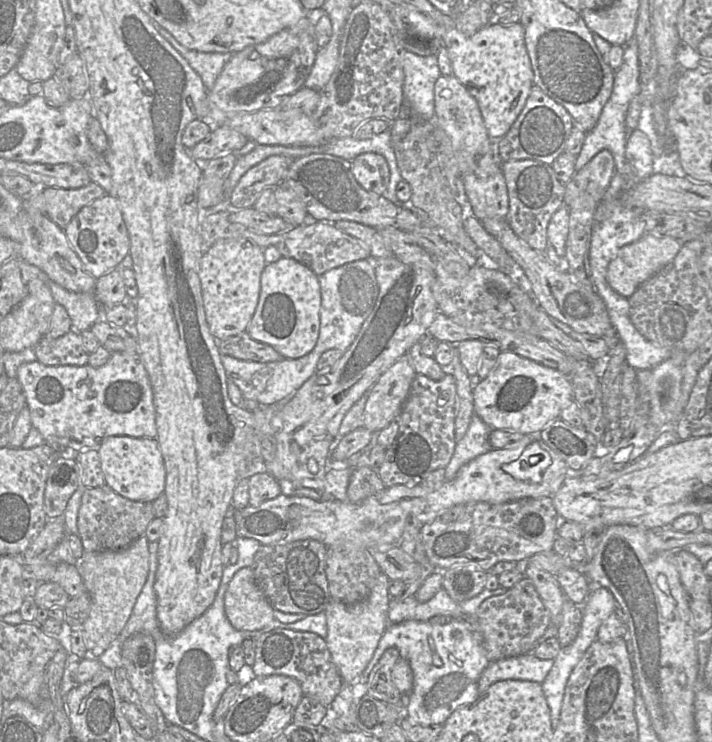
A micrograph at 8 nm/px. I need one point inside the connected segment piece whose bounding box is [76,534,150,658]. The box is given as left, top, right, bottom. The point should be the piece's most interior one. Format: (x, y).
(114, 579)

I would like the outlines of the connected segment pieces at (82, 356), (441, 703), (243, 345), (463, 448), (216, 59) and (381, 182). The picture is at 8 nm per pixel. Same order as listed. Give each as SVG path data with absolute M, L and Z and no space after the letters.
M69 331L58 338L43 337L34 347L36 361L49 366L83 366L88 364L88 353L82 342L80 332Z
M503 587L484 589L469 600L457 602L459 613L451 614L453 619L443 625L417 620L389 625L371 660L357 679L358 683L367 685L369 675L383 653L388 648L397 648L400 658L408 661L413 671L413 689L406 697L407 718L411 723L421 726L443 725L457 708L473 702L480 694L478 680L490 662L481 646L480 626L475 614L484 600L504 594L507 590Z
M247 332L216 342L221 354L239 360L268 363L283 358L272 346L252 339Z
M473 415L465 435L457 442L451 460L444 468L445 480L454 479L463 465L492 449L489 443L491 431L479 416Z
M156 25L156 29L158 30L159 34L187 60L189 65L201 77L206 90L211 90L217 77L231 58L232 54L190 50L181 45L164 28Z
M363 153L351 161L352 173L358 184L368 192L384 194L390 170L386 159L377 153Z

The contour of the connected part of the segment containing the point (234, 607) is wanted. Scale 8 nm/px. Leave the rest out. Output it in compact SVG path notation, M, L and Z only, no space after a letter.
M251 567L235 573L225 593L224 605L229 622L237 630L260 630L274 619L274 608L255 583Z

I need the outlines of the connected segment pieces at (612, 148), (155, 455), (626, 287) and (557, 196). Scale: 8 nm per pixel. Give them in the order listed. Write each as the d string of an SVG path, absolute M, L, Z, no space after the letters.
M634 38L622 47L624 49L623 63L621 67L615 71L613 89L609 100L602 109L598 122L592 130L587 132L582 149L576 157L576 171L582 169L600 151L606 149L613 155L616 170L615 174L619 174L622 177L633 176L632 167L625 155L626 142L628 138L626 115L633 98L641 93L638 48Z
M110 436L97 448L105 484L119 495L142 502L152 502L164 493L166 470L156 439Z
M644 235L634 243L622 247L608 265L607 280L618 294L629 298L639 286L670 263L680 251L683 242L672 237Z
M537 160L501 162L501 170L509 197L505 221L530 248L544 251L548 244L547 228L554 213L564 205L566 185L559 181L551 165Z

